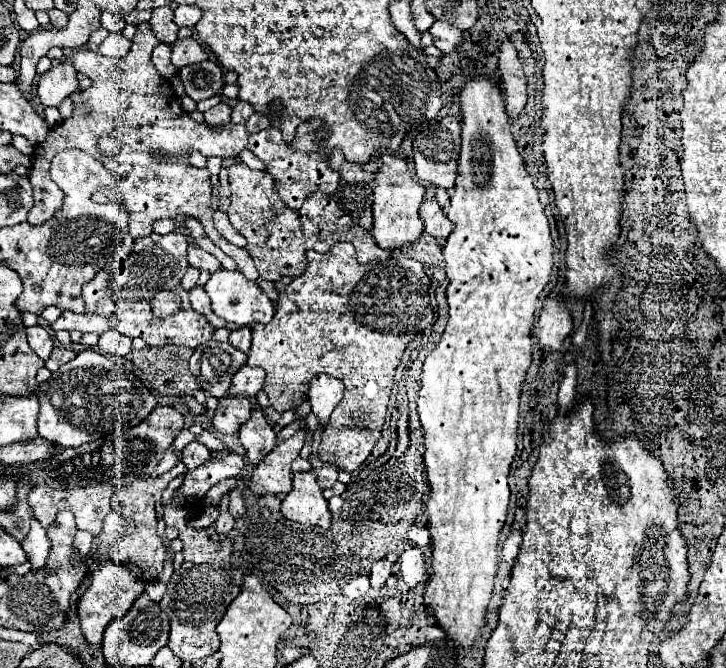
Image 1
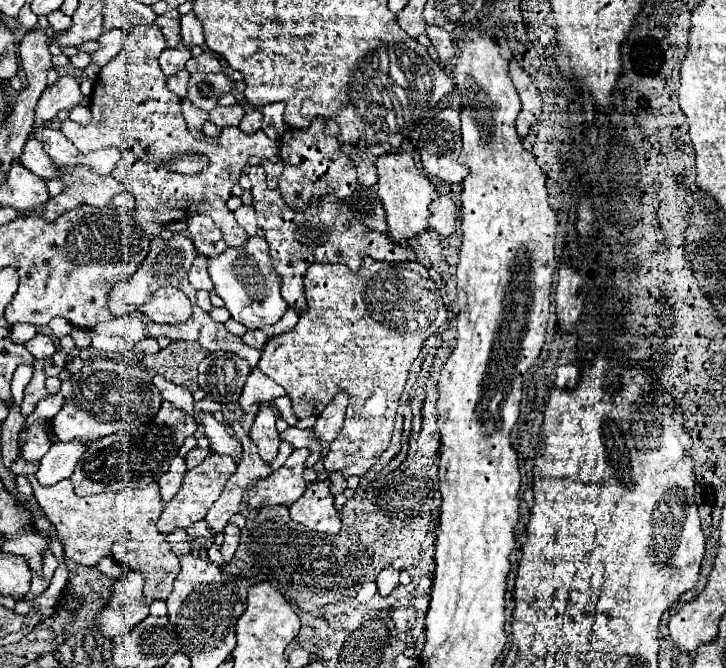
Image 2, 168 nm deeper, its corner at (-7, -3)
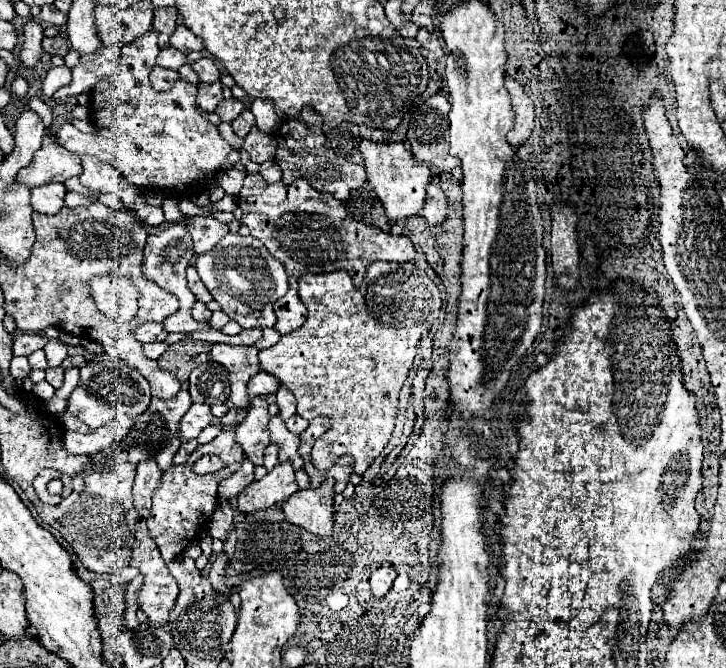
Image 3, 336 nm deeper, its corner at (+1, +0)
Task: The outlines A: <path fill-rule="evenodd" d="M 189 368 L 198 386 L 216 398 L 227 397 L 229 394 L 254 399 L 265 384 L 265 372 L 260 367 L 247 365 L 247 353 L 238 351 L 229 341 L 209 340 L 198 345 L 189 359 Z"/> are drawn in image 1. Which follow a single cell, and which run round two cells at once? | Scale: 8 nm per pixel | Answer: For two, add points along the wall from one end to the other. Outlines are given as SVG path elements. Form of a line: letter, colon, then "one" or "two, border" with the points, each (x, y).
A: two, border (246, 364), (233, 375), (227, 388), (228, 393)

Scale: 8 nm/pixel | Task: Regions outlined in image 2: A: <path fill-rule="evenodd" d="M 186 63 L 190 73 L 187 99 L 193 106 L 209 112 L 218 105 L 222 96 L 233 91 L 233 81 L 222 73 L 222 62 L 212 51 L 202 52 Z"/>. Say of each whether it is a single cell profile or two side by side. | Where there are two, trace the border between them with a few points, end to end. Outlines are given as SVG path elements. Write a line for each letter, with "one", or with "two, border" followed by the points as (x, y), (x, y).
A: two, border (221, 73), (197, 71), (190, 74)

